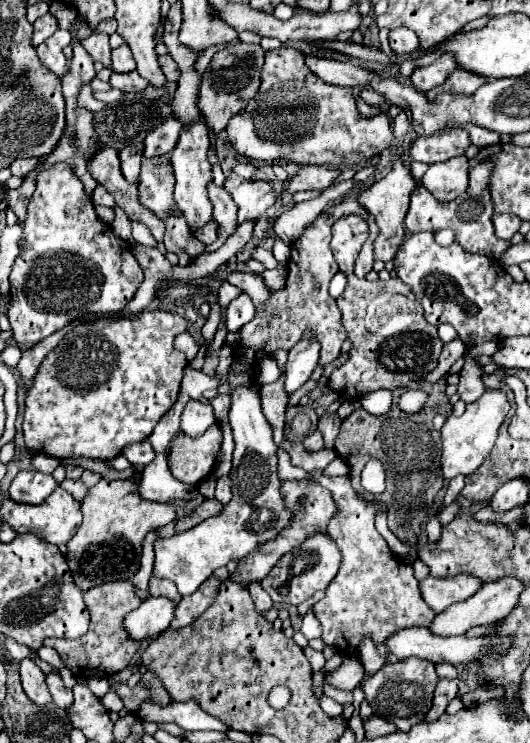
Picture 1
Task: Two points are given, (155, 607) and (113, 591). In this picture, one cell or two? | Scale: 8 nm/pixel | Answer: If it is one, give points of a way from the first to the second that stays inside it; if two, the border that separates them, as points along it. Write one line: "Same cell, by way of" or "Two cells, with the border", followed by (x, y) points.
Two cells, with the border (141, 642), (130, 642), (129, 639), (126, 638), (122, 622), (124, 621), (126, 614), (138, 608), (138, 606), (140, 606), (140, 604), (143, 601)

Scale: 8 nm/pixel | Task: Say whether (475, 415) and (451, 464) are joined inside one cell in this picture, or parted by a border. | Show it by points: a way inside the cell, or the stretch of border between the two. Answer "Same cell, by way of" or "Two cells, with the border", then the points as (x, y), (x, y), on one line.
Same cell, by way of (456, 438)

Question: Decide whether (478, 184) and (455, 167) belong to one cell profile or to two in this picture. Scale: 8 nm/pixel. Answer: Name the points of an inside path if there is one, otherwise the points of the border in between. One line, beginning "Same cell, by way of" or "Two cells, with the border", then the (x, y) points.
Two cells, with the border (446, 203), (452, 202), (452, 200), (456, 200), (458, 196), (464, 196), (465, 189), (468, 187), (470, 170)

